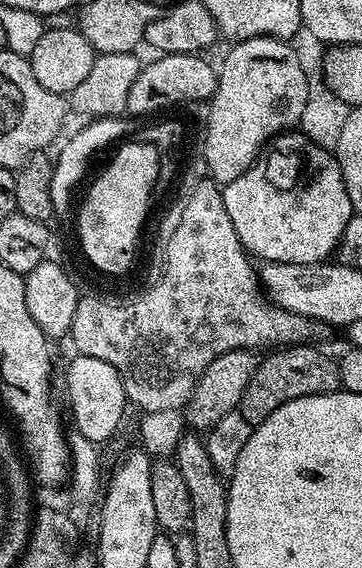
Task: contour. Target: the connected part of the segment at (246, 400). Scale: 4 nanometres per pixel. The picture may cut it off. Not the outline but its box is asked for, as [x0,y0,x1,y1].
[239,344,341,426]

